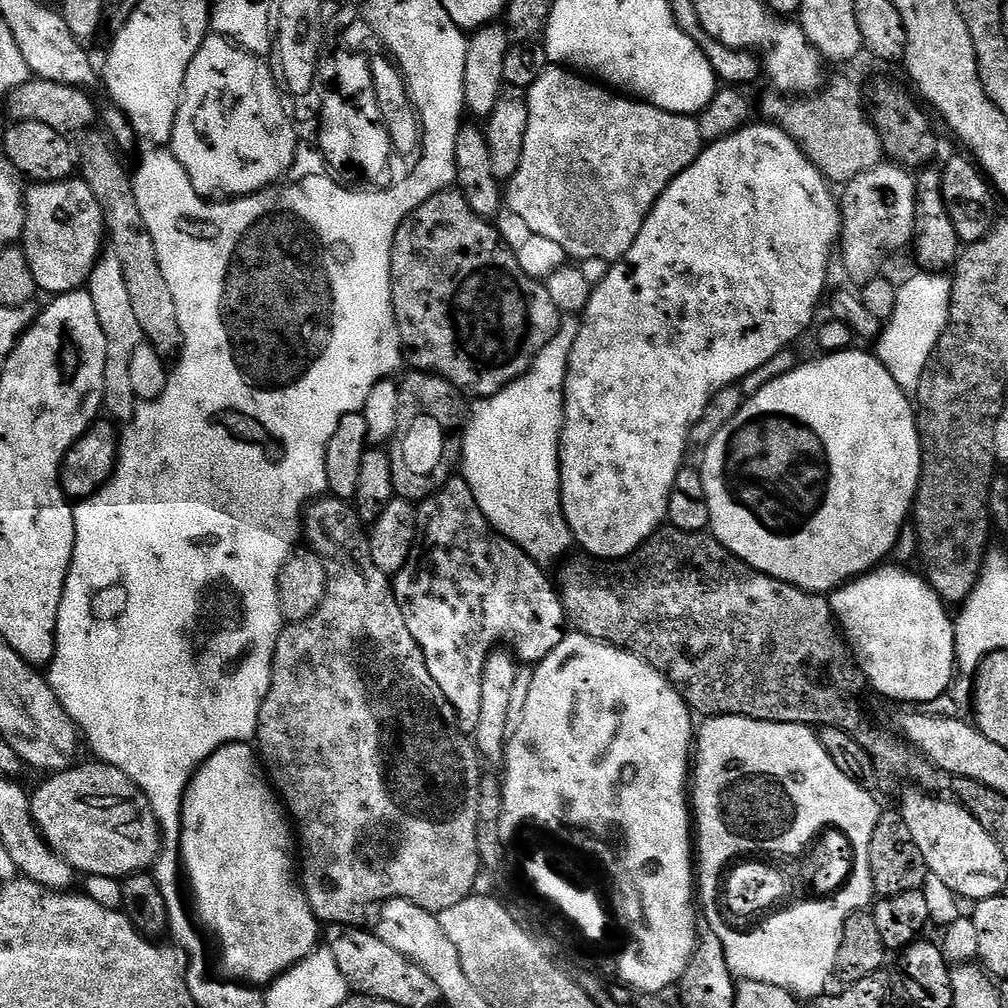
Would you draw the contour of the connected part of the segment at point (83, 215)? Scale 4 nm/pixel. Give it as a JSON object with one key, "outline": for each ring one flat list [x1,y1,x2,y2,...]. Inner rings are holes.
{"outline":[[79,178,59,180,42,184,33,183,25,191,26,226,22,237,22,247,26,254,26,262,30,262,30,274,34,274,34,282,41,293,63,294,79,292,87,285,92,268,100,260,106,248,106,233,104,231,104,211,98,206,98,198,94,198,94,190,86,186]]}

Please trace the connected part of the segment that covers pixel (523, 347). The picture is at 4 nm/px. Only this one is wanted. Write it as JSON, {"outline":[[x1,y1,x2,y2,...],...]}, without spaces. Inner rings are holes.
{"outline":[[455,187,445,188,444,191,426,198,426,202,422,202,422,206,415,208,398,226,392,243,392,305,402,345,402,356,407,367,418,372,432,372,436,376,446,378,468,398,483,398,498,394,522,374,526,374,536,355,546,346,546,342,554,338,562,321,562,313,554,306,554,302,550,302,550,294,545,290,543,283,530,278,526,270,518,266,518,258,514,258,510,246,506,246,495,223,491,219,474,214,474,210,470,210,470,202,466,202,464,195]]}

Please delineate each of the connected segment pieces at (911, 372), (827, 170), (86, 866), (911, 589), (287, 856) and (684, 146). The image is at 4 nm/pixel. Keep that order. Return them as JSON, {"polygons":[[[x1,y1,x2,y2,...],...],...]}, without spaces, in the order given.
{"polygons":[[[921,271,899,285,896,294,896,309,883,325,875,341,874,354,890,370,890,378,902,386,902,390,915,394,922,382,922,374,928,368,928,359,940,341,940,335,948,325,948,311,952,301,952,282,947,275]],[[844,76,829,79,823,90,811,96,768,90,760,100,760,112,767,123,781,128,833,185,846,185,885,159,880,135,866,111,865,93,860,93,859,86]],[[91,762,92,764,81,763,79,766,64,769,63,772,58,772,47,777,48,780,35,793,30,796,30,803,32,806,32,821,35,822,36,828,40,832,49,848,52,848,63,860,66,861,73,870,77,873,85,872,88,876,117,876,123,878,132,876,135,872,147,872,156,863,156,859,160,857,160,846,162,837,160,834,160,823,154,818,154,810,152,804,146,798,146,794,139,786,130,778,126,778,126,774,122,774,122,770,118,770,109,764,101,764,99,762]],[[877,566,873,568,872,571,864,573,863,576,858,576,854,580,849,580,846,584,841,584,839,588,835,589,835,591,827,597,827,602,828,605,832,607,832,614,836,617,836,623,852,655,856,657,856,665,859,666,860,673,864,676,867,687,869,689,873,688,878,695,885,696,888,700,897,700,900,704,912,704,908,706,919,706,934,700,934,698,938,698,951,689,952,667,956,664,956,651,958,651,958,645,954,638,956,625,944,601,941,600,939,594,928,585,927,579,925,579,923,575,917,574,917,576,915,576,914,573,907,572,904,568,884,567,888,566]],[[245,742,222,746,206,763,201,764,192,776,192,781,188,783,188,788,184,791,184,801,182,802,180,859,195,919,201,925,204,923,216,935,216,940,220,943,220,964,224,967,223,975,225,977,237,982,243,982,248,986,268,986,277,978,283,976,293,964,304,960,317,947,318,941,316,939,319,936,321,939,322,924,321,921,317,920,316,915,313,914,312,907,306,898,303,887,298,883,298,872,294,867,294,828,290,823,290,817,279,795,274,791,273,785,265,773,264,765,258,755,257,749,251,743]],[[549,66,542,74,542,78,538,78,538,82,534,82,531,88,527,89,530,122,526,126,526,146,522,150,522,166,518,166,518,174,514,174,514,178,507,181,506,184,506,208,507,211,518,214,518,218,523,218,526,226,530,226,530,230,534,230,534,234,542,234,542,238,550,238,550,242,558,242,558,246,562,246,565,257,571,258,573,261,602,258,615,262,621,260,626,254,626,250,630,250,630,246,634,246,634,238,638,238,638,234,642,230,646,218,652,212,653,206,658,202,658,198,668,189,670,182,674,182,674,178,678,178,678,174,685,172,700,157,706,142,700,133,699,119,692,116,679,116,676,112,667,112,652,104,637,102,635,99,624,94,617,94,599,83,591,84,588,80,591,79,563,66]]]}

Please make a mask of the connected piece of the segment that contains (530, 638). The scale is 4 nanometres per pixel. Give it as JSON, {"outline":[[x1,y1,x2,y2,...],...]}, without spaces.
{"outline":[[462,478,446,481,433,496,419,501,416,534,418,539,412,546,410,558,406,566,395,573,392,589,398,610,402,610,402,618,406,618,406,630,410,630,426,658,430,678,434,678,438,690,446,694,460,729,472,734,478,726,478,717,482,715,482,670,489,652,504,645,517,661,528,666,539,664,565,638,564,607,559,591,550,576,544,573,547,571,492,527,482,514,470,486]]}

